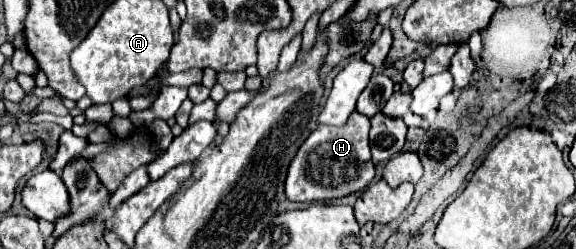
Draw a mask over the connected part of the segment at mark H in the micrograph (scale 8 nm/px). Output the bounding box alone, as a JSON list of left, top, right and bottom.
[286,111,374,203]

